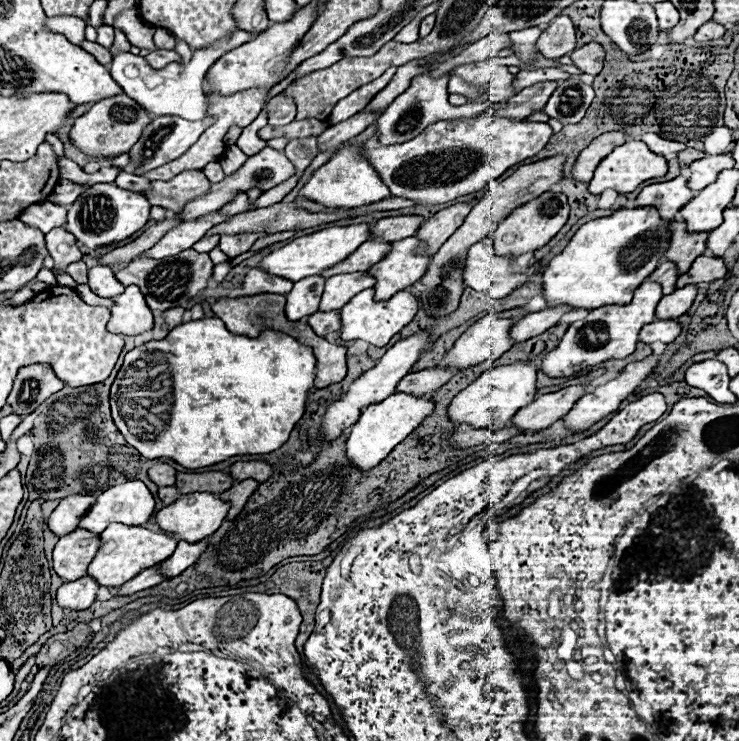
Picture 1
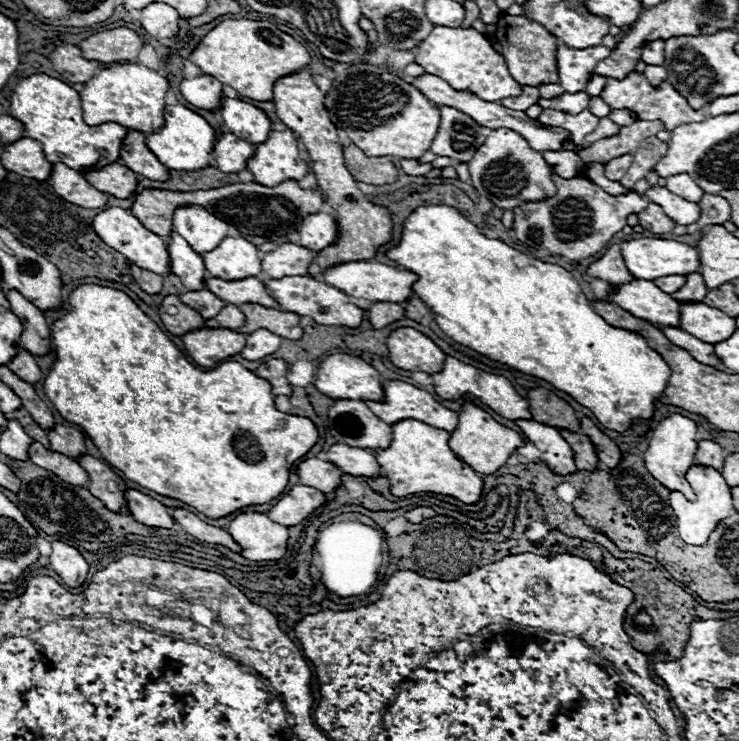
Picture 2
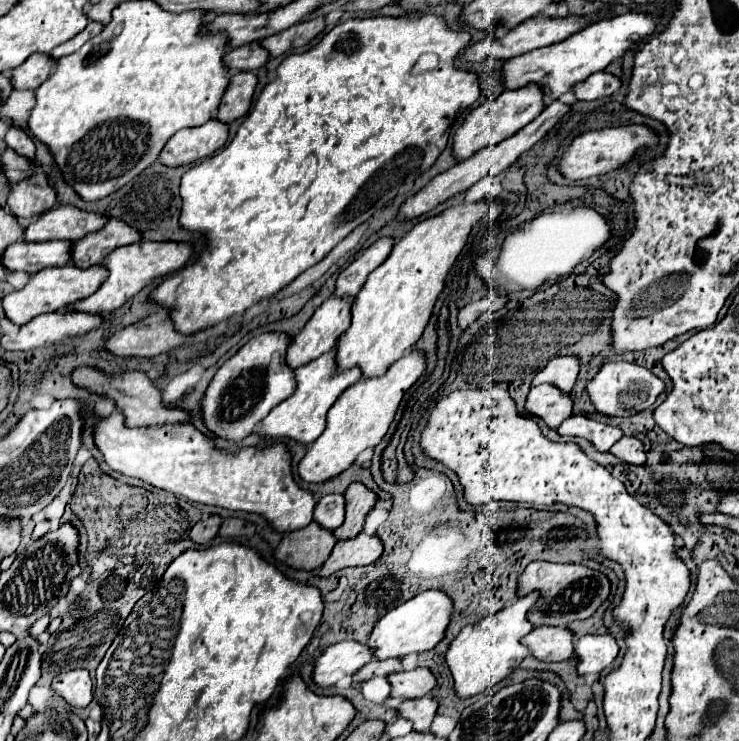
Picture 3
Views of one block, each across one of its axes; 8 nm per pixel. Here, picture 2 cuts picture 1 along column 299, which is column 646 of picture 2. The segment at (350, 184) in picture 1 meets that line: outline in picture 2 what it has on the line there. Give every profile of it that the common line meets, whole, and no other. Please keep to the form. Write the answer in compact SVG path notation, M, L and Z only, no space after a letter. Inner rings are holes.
M662 186L650 188L646 192L646 200L654 200L654 204L662 204L662 210L666 212L666 216L670 216L680 226L694 224L700 218L700 206L696 202L688 202L688 200L668 192Z

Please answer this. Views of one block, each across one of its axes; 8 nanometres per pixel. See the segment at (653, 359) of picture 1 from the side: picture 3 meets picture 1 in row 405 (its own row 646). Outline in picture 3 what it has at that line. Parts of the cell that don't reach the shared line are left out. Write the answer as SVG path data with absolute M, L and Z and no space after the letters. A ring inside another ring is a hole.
M610 632L576 638L574 648L578 654L578 672L582 676L600 674L614 662L616 654L620 652L620 646L616 644L616 638Z

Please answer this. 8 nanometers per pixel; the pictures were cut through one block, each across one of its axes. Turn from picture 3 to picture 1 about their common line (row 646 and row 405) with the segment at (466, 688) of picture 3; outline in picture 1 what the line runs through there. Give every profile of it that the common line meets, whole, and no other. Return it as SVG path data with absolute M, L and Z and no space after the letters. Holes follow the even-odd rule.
M516 362L512 366L500 366L484 372L468 388L458 392L448 406L448 420L458 424L470 424L472 428L500 430L508 426L512 416L528 406L536 396L536 368L532 362Z

